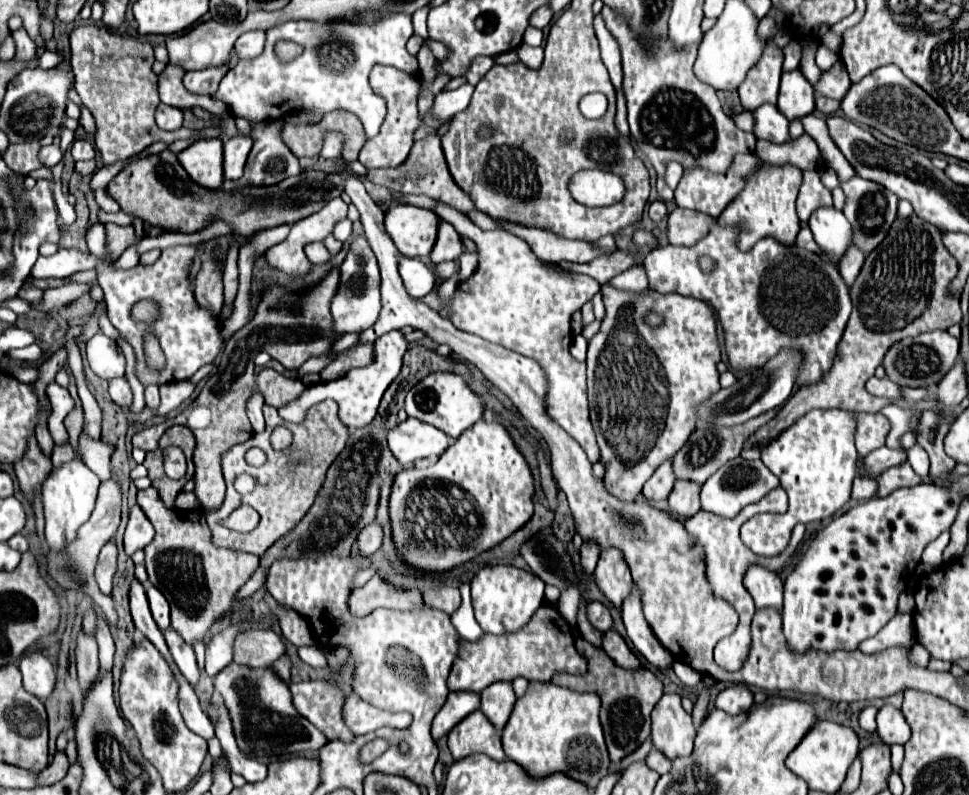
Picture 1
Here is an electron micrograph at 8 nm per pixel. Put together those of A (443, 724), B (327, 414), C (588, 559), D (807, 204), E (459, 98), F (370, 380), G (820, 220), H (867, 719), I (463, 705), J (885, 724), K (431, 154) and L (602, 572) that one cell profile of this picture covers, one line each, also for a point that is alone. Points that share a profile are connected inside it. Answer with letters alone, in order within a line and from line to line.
A I
B
C
D
E
F
G
H
J
K
L

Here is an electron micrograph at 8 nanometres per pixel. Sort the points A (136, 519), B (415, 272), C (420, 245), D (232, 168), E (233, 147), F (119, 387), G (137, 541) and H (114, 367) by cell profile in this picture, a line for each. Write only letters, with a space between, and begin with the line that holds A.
A G
B
C
D E
F
H

